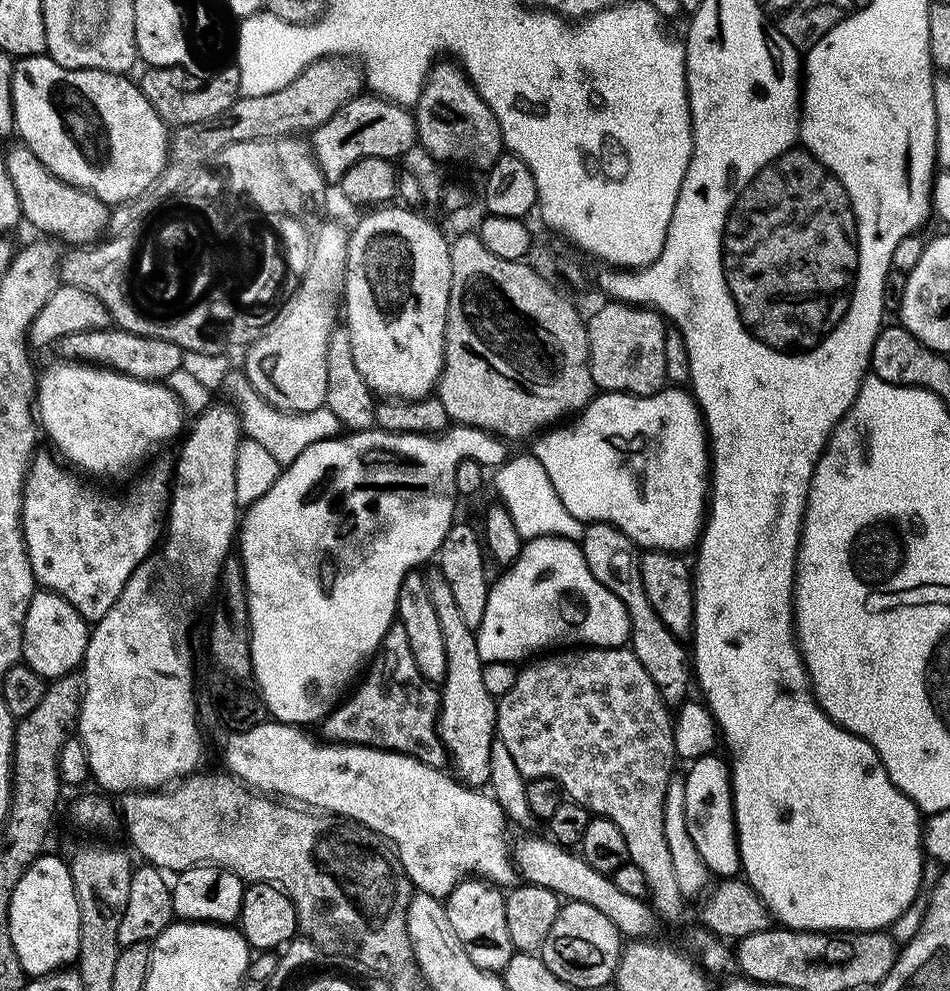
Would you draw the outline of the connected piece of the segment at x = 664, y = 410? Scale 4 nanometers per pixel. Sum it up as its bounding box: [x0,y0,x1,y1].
[530,386,710,554]

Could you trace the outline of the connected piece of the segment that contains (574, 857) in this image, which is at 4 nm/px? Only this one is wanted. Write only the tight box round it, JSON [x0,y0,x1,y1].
[514,834,658,938]

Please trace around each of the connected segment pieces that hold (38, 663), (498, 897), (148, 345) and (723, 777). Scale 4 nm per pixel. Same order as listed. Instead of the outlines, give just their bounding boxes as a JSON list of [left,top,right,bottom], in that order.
[[23,590,89,682],[446,878,514,973],[58,328,183,382],[682,755,741,878]]

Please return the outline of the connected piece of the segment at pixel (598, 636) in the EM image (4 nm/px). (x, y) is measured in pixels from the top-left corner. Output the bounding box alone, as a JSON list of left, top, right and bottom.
[475,536,631,662]

